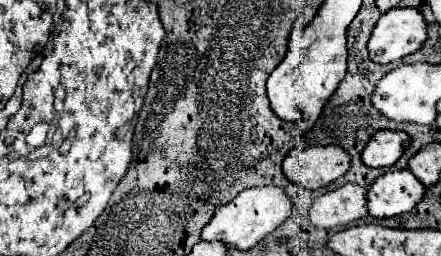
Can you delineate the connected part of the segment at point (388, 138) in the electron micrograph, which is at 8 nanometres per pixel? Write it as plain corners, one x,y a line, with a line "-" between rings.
380,129
368,141
368,145
362,153
362,161
368,167
390,167
402,157
402,153
406,151
406,147
410,143
412,143
412,137
404,131

